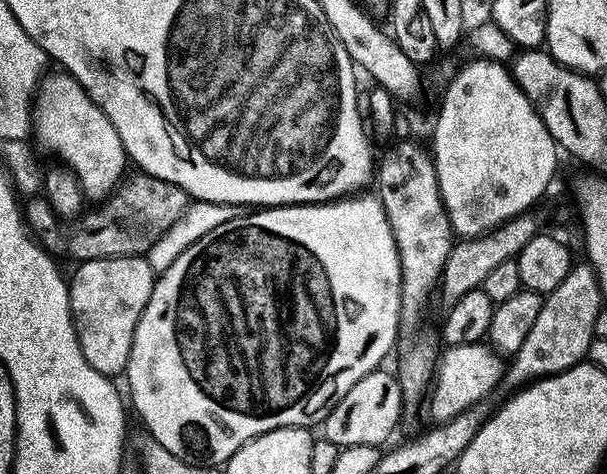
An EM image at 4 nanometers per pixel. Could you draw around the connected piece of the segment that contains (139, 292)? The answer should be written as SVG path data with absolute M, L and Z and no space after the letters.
M110 257L109 259L93 259L82 262L78 266L75 278L70 278L69 292L71 295L71 319L75 322L75 334L79 336L79 346L89 359L89 363L106 377L115 379L126 370L129 355L133 347L133 335L145 307L149 303L149 295L153 291L157 274L142 257Z

